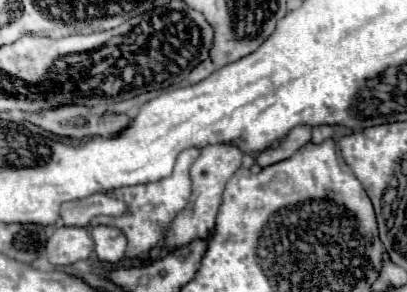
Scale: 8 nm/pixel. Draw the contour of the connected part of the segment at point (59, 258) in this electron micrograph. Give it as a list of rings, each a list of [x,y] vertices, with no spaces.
[[[58,227],[46,243],[46,257],[52,265],[72,265],[80,259],[88,259],[94,251],[94,241],[88,229]]]

